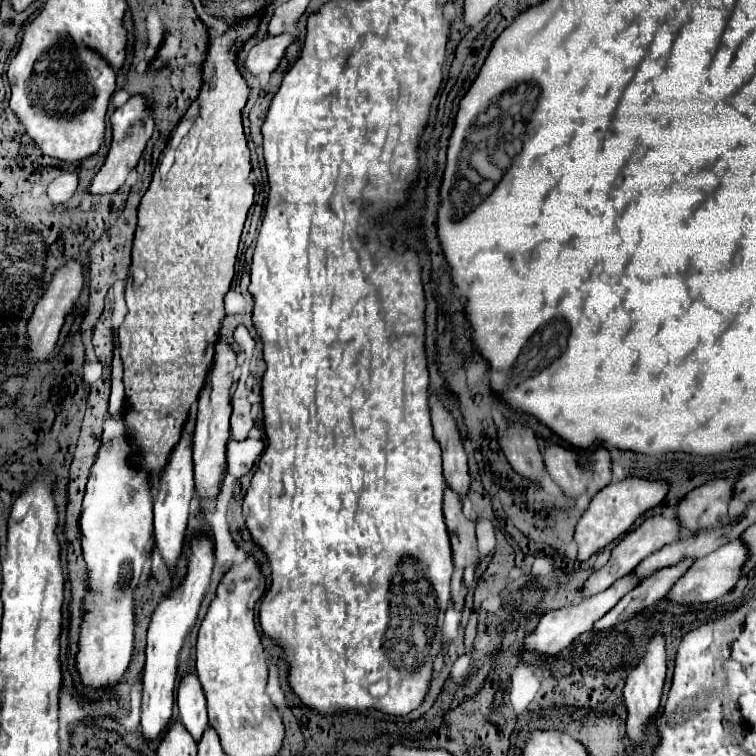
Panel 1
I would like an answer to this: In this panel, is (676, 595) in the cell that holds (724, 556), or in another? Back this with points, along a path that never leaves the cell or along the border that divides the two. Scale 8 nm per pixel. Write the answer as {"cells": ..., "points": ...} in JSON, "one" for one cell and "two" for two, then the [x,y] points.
{"cells":"one","points":[[703,576]]}

